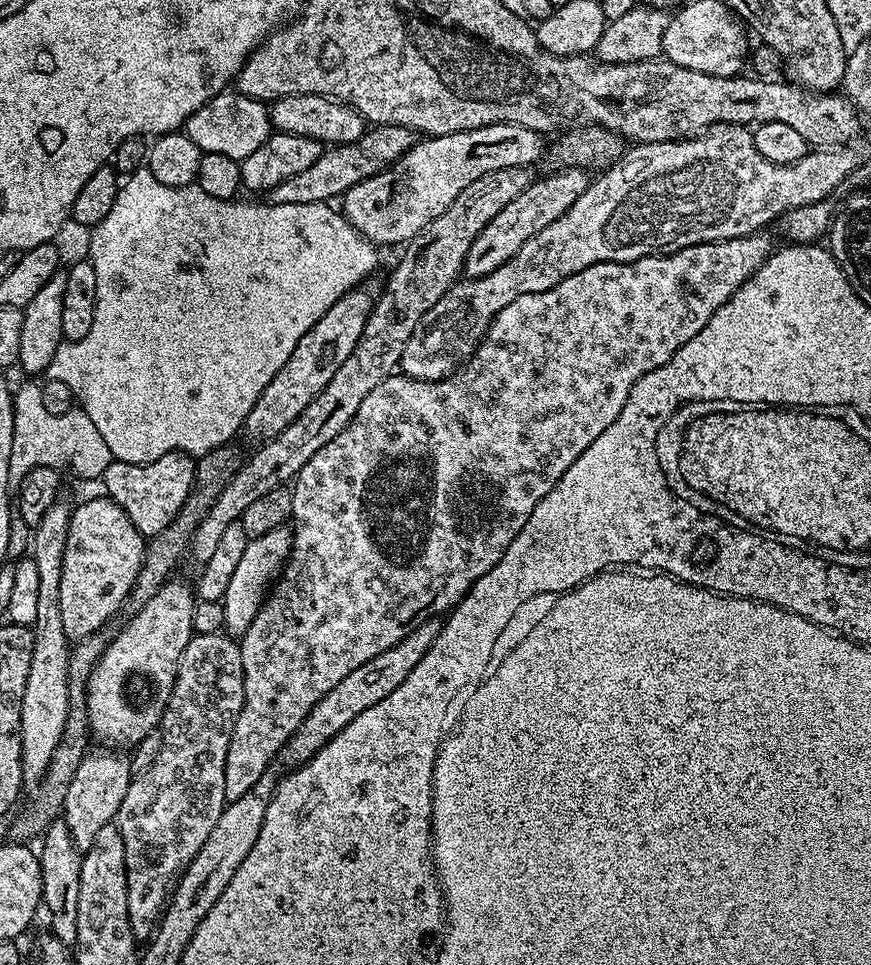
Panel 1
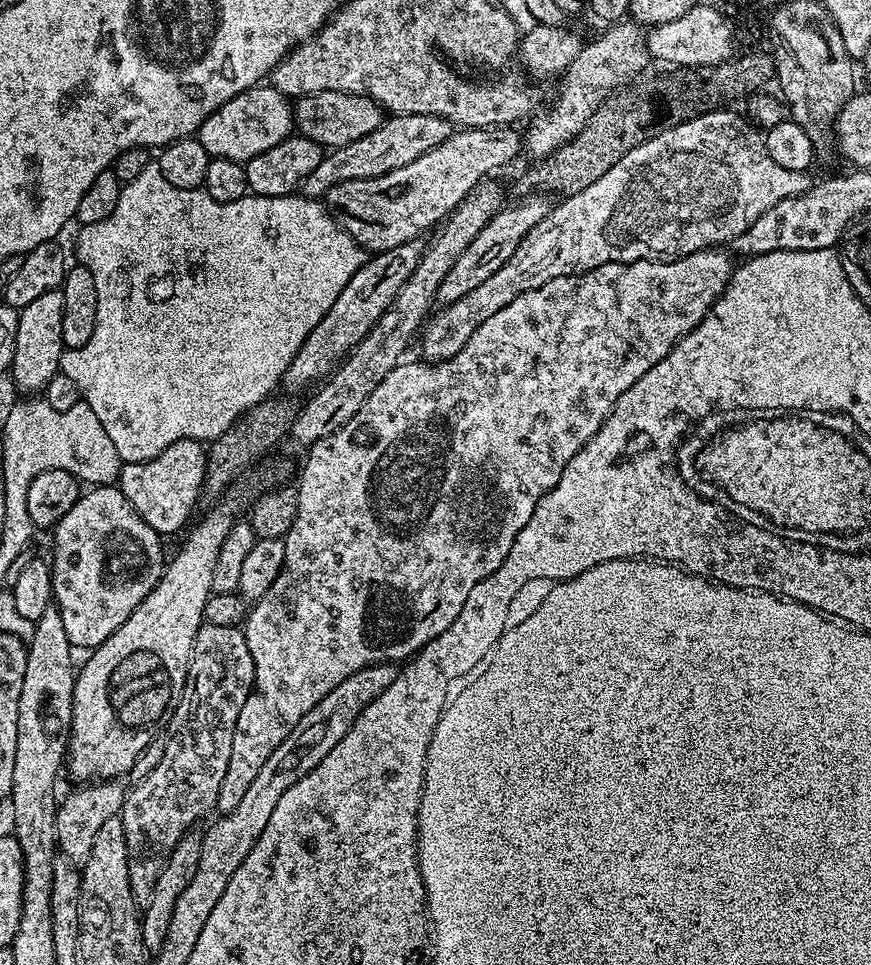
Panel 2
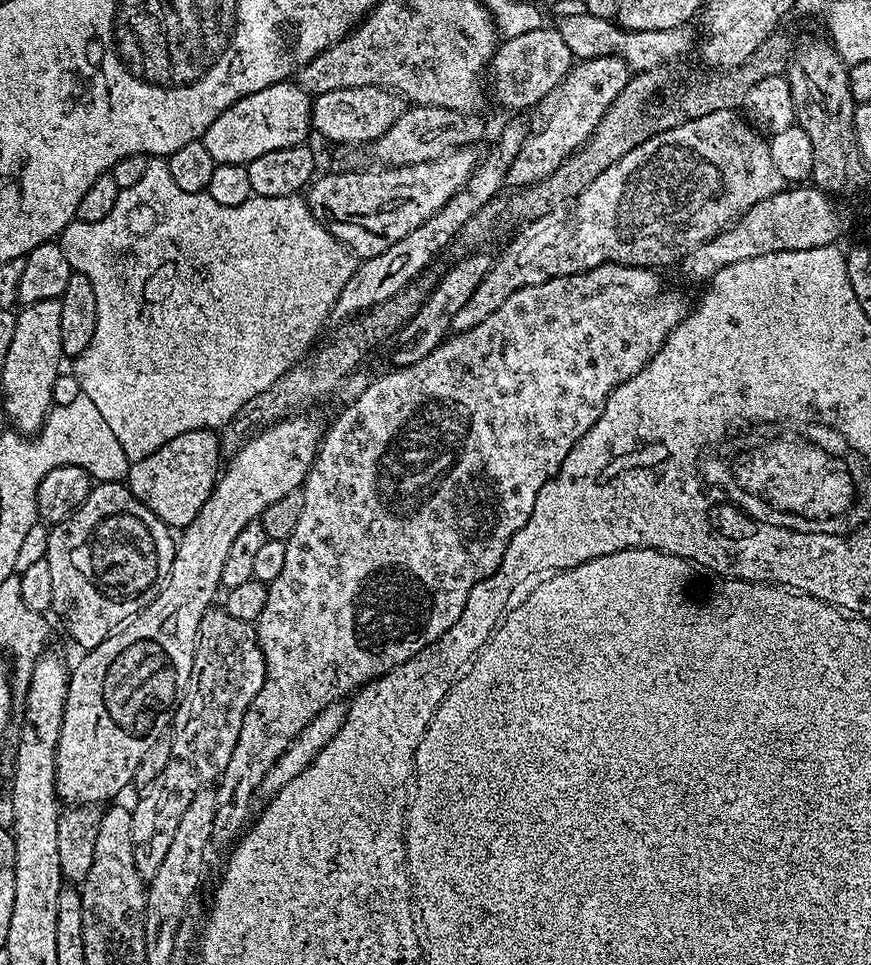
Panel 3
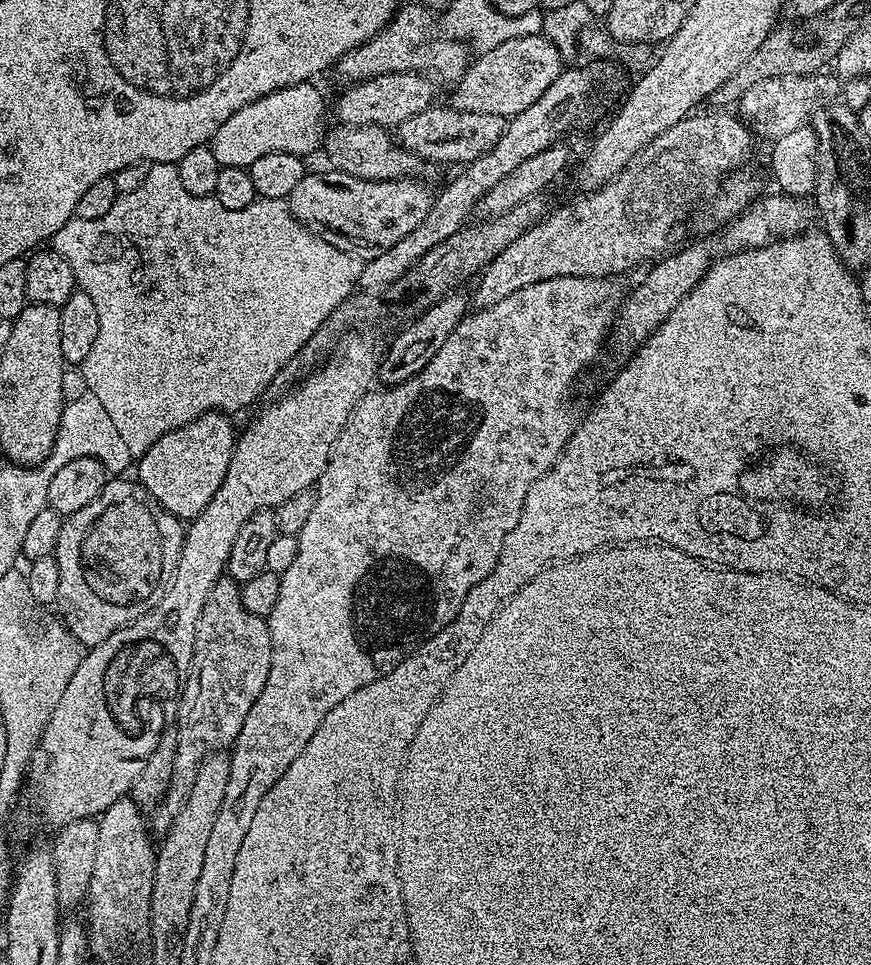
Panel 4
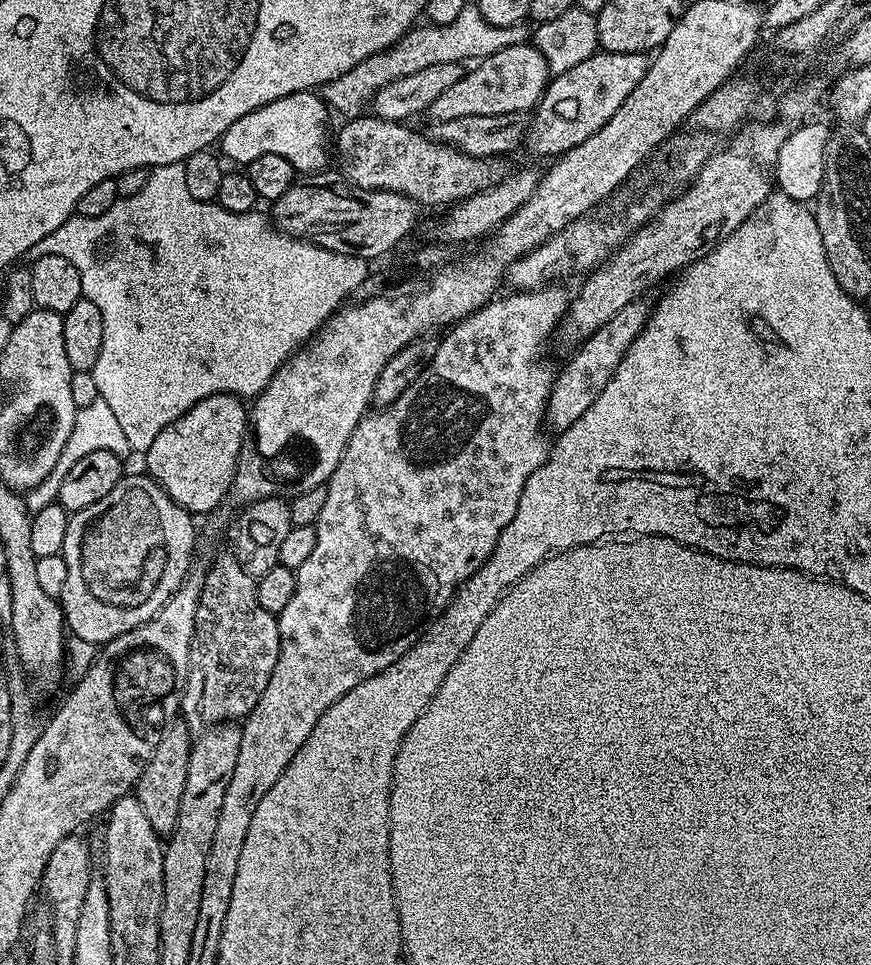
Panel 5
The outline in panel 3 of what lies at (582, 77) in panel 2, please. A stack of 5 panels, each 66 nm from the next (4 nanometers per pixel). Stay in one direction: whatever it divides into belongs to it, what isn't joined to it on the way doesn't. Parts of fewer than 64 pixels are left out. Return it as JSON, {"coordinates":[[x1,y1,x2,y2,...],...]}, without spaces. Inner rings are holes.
{"coordinates":[[620,56,590,58,573,63,572,69,562,78,562,82,546,98,540,101,539,111,544,111,544,125,533,131,524,140,518,158,510,162,504,179,509,189,525,188,534,182,542,182,566,162,594,134,598,122,610,110,614,98,622,94,630,78,630,69]]}

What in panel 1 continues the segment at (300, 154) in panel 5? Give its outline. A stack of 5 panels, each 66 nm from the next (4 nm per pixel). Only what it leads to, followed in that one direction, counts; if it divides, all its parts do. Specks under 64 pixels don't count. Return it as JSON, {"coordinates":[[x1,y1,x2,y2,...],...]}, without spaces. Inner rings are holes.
{"coordinates":[[225,90,204,103,184,124,183,131,190,138,190,142,200,148,201,153,226,154,226,158,242,161,254,154,254,150,258,150,258,146,266,142,274,129,272,113,265,101,244,96,238,90]]}

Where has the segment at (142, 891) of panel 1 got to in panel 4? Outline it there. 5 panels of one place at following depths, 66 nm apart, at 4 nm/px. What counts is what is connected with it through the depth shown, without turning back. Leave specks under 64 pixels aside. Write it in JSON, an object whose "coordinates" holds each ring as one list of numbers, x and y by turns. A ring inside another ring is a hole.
{"coordinates":[[221,578,210,590,198,618,192,668,188,671,188,681,184,683,184,691,178,701,180,725,174,728,176,757,172,779,168,781,164,799,155,805,156,817,150,820,157,833,167,832,178,810,182,810,201,764,209,756,231,749,235,744,242,722,246,722,246,714,250,714,250,706,254,706,258,694,262,694,262,686,266,686,271,653,267,619,250,614,250,610,242,606,237,581]]}

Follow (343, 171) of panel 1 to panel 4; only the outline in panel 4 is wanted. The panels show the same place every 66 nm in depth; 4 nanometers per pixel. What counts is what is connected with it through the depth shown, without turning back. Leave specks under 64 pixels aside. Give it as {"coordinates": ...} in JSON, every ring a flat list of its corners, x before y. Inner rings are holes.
{"coordinates":[[433,106,422,110,422,114,414,114,414,118,406,118,406,122,398,126,398,143,421,161,467,166,474,158,482,158,482,154,495,146,498,138,502,138,505,123,505,117,498,114,470,114,470,110]]}

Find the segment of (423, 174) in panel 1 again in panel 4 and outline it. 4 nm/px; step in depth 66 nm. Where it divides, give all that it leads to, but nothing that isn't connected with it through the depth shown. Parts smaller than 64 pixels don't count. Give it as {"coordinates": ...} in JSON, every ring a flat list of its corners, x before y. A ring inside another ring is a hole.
{"coordinates":[[325,170,326,172,309,171,294,186,286,203,292,209,294,218,304,224,316,236,322,237,330,246,338,246,338,250,346,250,346,254,356,256,361,262,378,258,378,254,390,250,394,242,406,238,422,218,426,218,426,210,430,210,434,199,433,189,428,189,420,180,401,178,397,180,370,181,352,177,348,173]]}

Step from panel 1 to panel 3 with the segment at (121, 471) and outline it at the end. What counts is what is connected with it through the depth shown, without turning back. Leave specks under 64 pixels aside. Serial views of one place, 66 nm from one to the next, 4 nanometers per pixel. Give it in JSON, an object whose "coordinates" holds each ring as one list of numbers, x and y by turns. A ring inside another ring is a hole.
{"coordinates":[[199,428,178,438,170,438,154,454,135,461,128,472,128,489,150,509,155,516,173,530,182,530,198,518,198,510,210,498,222,471,220,437,213,429]]}

